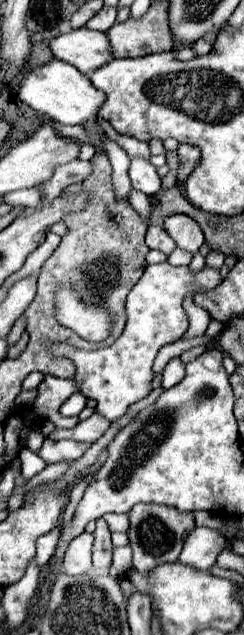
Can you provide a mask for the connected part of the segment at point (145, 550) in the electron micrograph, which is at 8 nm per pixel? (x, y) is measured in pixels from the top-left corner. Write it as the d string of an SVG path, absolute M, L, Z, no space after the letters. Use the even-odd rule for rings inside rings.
M135 504L135 508L129 512L129 520L131 526L127 530L127 536L133 548L133 566L139 572L149 572L159 564L175 562L183 548L183 540L195 528L193 512L181 512L173 506L161 504Z

